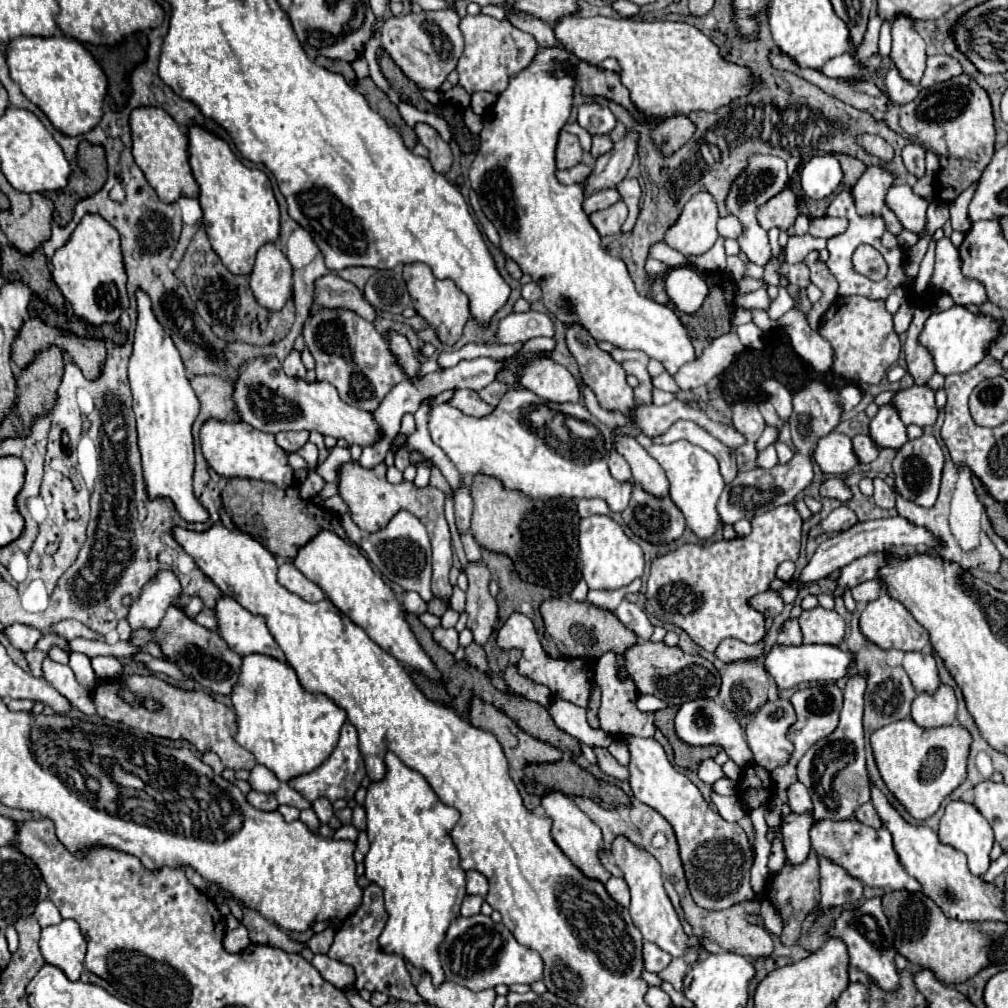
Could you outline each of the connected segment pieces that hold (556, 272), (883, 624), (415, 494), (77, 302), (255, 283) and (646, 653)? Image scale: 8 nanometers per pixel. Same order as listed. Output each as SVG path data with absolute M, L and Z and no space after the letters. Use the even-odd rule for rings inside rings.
M564 45L542 47L526 69L510 77L508 87L498 93L492 111L484 115L480 149L470 167L470 183L478 195L484 215L494 223L500 235L502 253L510 257L522 269L522 273L528 273L532 281L538 283L542 289L544 307L558 321L562 321L564 327L576 323L582 325L596 341L608 341L618 349L642 351L650 359L660 361L666 371L674 375L682 365L696 359L696 351L684 323L670 307L640 295L628 275L624 261L608 255L606 249L602 249L598 231L582 211L586 183L562 185L554 177L558 135L572 111L576 77L570 75L570 71L576 63L578 59ZM558 71L566 71L566 75L556 77Z
M882 593L878 599L870 601L864 611L860 613L860 631L862 635L872 641L874 645L882 649L902 649L902 651L922 651L930 639L928 631L916 623L912 613L896 599L892 599L888 593Z
M348 461L340 469L340 497L348 503L350 515L354 523L368 531L376 533L388 525L388 521L400 511L410 511L418 517L430 533L432 541L432 593L438 599L448 599L452 593L452 585L448 581L448 571L452 567L452 547L450 547L450 529L444 519L444 493L436 487L416 489L414 483L402 481L400 485L392 485L386 481L386 465L376 465L374 469L362 469L358 463Z
M86 215L72 233L70 241L54 253L52 275L64 299L72 305L76 317L94 327L104 323L118 323L122 311L126 311L130 305L126 293L128 277L120 251L118 231L98 215Z
M264 245L250 273L250 287L258 305L280 311L292 297L292 267L276 245Z
M638 641L626 651L626 671L640 693L656 695L668 705L680 707L694 699L716 699L720 693L720 673L710 661L700 655L688 655L678 647L666 647L664 643Z

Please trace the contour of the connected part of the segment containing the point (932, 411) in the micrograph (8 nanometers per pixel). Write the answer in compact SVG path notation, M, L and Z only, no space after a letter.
M914 385L914 387L898 389L890 405L898 411L904 425L916 423L918 427L932 427L938 417L934 393L928 387Z

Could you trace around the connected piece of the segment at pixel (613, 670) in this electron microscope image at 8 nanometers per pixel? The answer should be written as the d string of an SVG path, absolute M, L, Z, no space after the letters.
M606 653L602 655L602 659L598 659L596 667L594 667L594 683L602 689L602 703L600 703L600 729L606 731L612 737L626 737L626 735L634 735L634 737L654 737L654 713L642 713L636 707L636 699L638 699L638 691L634 687L634 683L630 679L620 679L618 675L618 659L614 657L614 653Z

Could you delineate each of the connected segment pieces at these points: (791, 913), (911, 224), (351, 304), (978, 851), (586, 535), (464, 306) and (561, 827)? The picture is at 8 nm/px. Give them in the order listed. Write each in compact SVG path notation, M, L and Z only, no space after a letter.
M814 853L808 855L808 859L802 865L792 867L790 863L786 863L786 867L774 875L768 883L768 899L774 903L774 907L780 911L782 915L782 925L784 931L780 935L780 941L784 945L794 945L798 941L798 937L802 935L802 923L804 923L804 915L808 915L816 905L818 905L818 893L820 893L820 865L818 859L814 857Z
M892 185L884 197L888 209L892 209L908 231L924 231L926 227L926 209L930 199L922 199L912 193L910 185Z
M334 273L320 277L316 281L314 307L328 307L328 309L342 307L342 309L350 309L350 311L358 313L360 317L364 317L370 323L376 319L376 311L372 309L370 303L366 303L360 289Z
M952 801L946 805L944 817L940 821L940 841L944 845L954 847L956 851L962 851L968 857L968 869L972 875L984 875L990 867L990 851L994 845L994 833L990 829L990 823L978 813L978 809L974 809L974 805L964 803L964 801Z
M590 515L580 519L578 545L582 559L582 577L590 589L620 589L638 579L644 571L642 549L626 537L622 527L610 515Z
M410 263L404 267L404 281L406 281L406 289L412 297L414 309L416 313L426 319L426 323L430 327L436 329L438 339L446 345L454 345L460 337L462 337L462 329L466 325L466 321L470 319L470 305L468 305L468 297L450 281L438 281L428 265L422 263Z
M550 793L550 797L542 797L542 809L552 819L552 839L560 847L560 851L588 877L606 883L612 875L600 863L600 851L604 849L602 831L582 813L574 799L562 797L562 793Z

